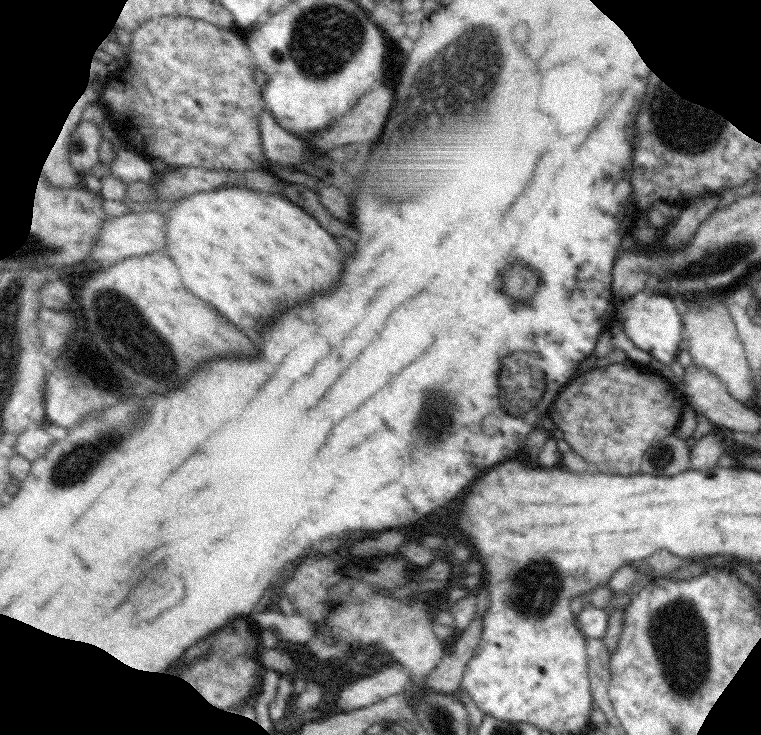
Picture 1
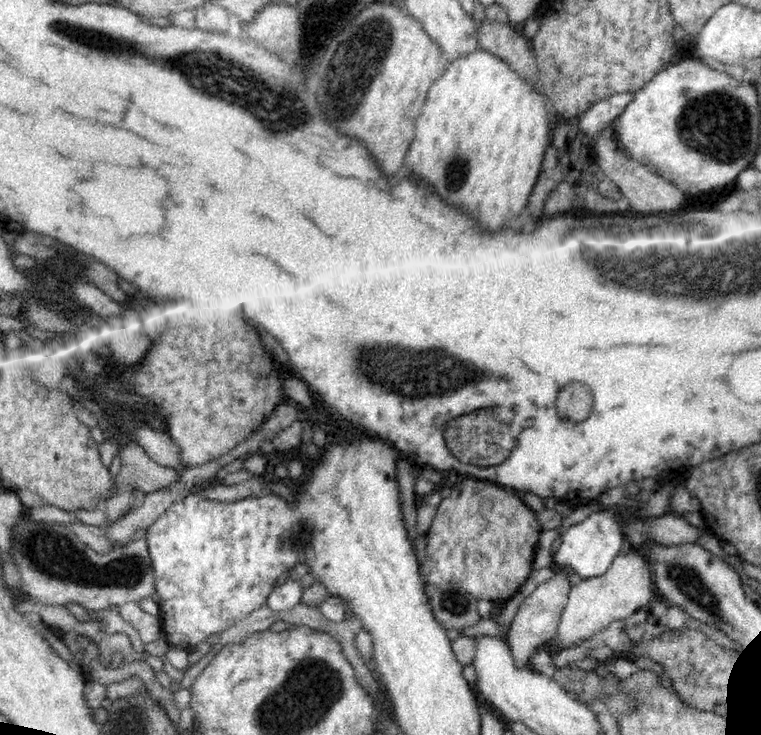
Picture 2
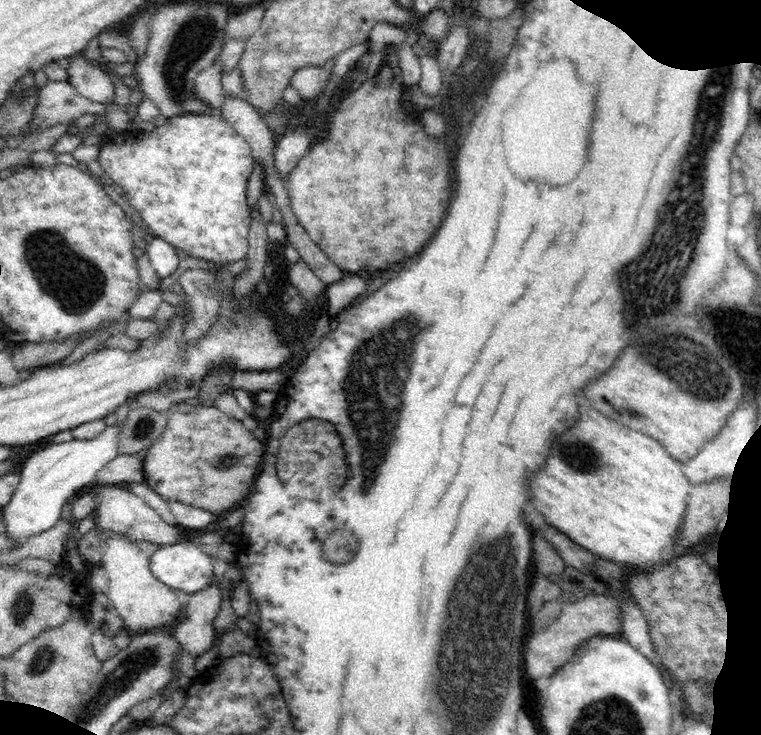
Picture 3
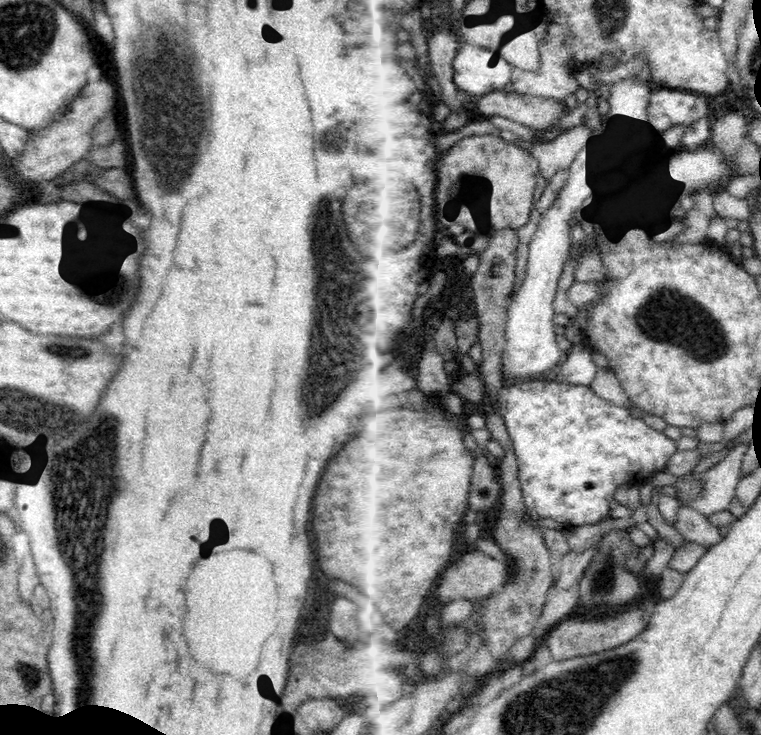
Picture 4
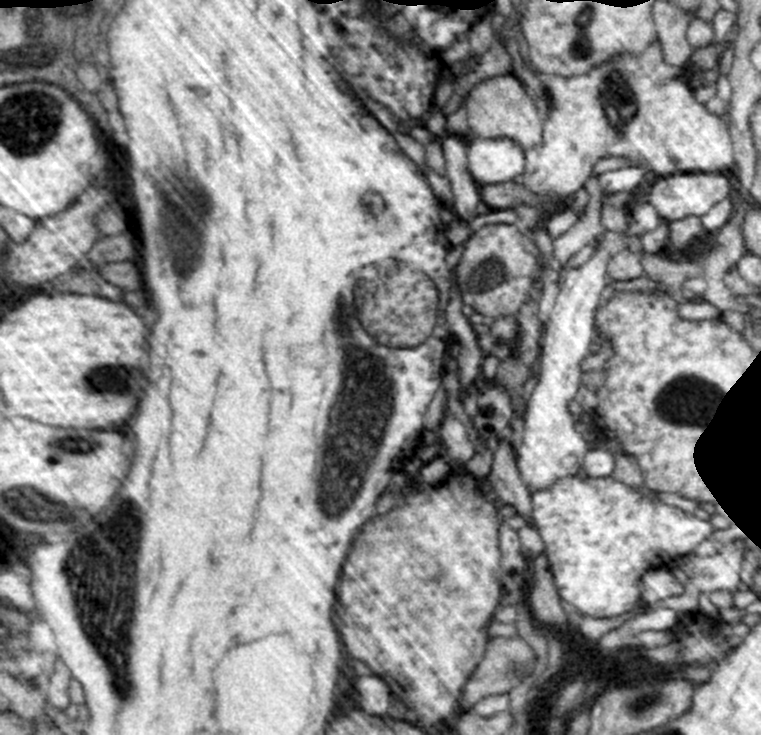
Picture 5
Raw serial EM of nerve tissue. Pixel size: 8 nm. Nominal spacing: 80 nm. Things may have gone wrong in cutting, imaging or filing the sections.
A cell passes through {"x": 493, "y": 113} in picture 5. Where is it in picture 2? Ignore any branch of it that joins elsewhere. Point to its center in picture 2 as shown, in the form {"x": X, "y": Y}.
{"x": 626, "y": 585}

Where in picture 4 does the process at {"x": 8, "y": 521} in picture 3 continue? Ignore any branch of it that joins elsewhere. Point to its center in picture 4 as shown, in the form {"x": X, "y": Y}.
{"x": 531, "y": 348}

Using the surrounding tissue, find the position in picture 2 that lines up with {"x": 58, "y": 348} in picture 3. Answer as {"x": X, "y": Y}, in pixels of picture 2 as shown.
{"x": 383, "y": 701}

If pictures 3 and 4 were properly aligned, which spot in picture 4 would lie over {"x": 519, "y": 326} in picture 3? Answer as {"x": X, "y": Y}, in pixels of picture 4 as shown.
{"x": 218, "y": 414}

